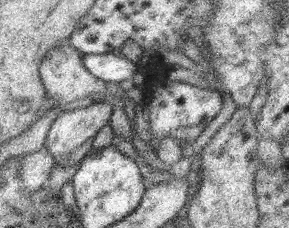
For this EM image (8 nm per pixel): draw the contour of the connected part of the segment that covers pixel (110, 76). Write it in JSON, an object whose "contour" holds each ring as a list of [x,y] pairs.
{"contour":[[[116,53],[100,55],[84,55],[82,65],[92,76],[106,83],[120,83],[133,78],[136,74],[136,62],[132,62],[126,57],[118,56]]]}

